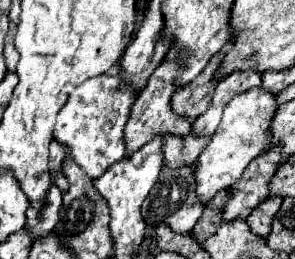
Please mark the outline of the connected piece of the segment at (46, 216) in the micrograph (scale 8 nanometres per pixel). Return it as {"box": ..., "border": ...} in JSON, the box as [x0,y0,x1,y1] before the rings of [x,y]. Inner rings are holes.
{"box":[26,184,62,238],"border":[[[52,184],[46,194],[44,206],[40,208],[30,206],[26,210],[26,226],[32,228],[34,238],[54,230],[54,226],[60,222],[60,208],[62,208],[62,192],[56,184]]]}

